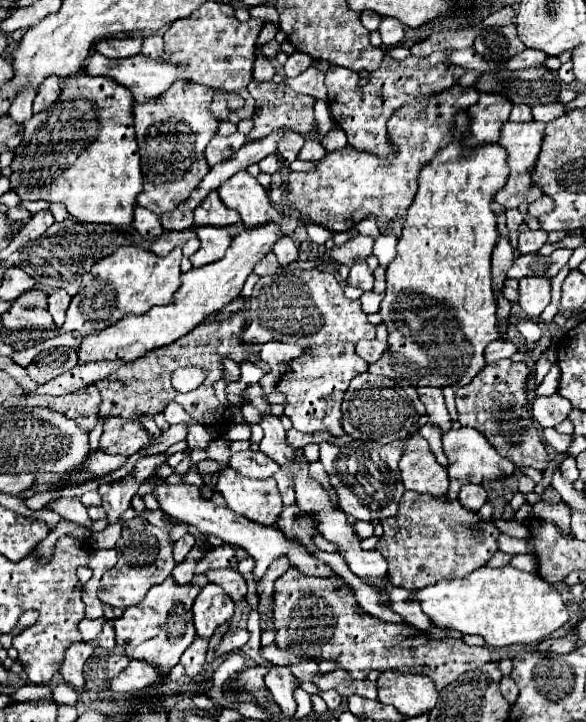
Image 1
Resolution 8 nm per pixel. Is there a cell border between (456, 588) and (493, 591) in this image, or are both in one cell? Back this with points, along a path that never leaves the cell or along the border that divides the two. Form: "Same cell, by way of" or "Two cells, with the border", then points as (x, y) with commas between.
Same cell, by way of (475, 593)

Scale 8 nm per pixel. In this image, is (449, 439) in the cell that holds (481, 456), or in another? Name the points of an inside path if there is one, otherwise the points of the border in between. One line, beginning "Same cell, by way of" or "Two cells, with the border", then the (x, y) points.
Same cell, by way of (468, 440)

